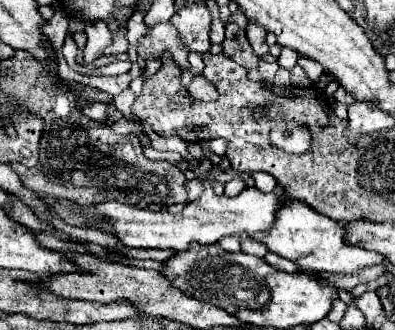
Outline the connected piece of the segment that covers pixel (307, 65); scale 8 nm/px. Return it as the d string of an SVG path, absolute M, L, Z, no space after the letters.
M301 56L301 58L299 58L299 66L303 66L303 68L307 70L311 82L315 82L315 80L321 76L321 72L323 72L323 66L317 64L317 62L313 62L313 60L307 58L307 56Z

